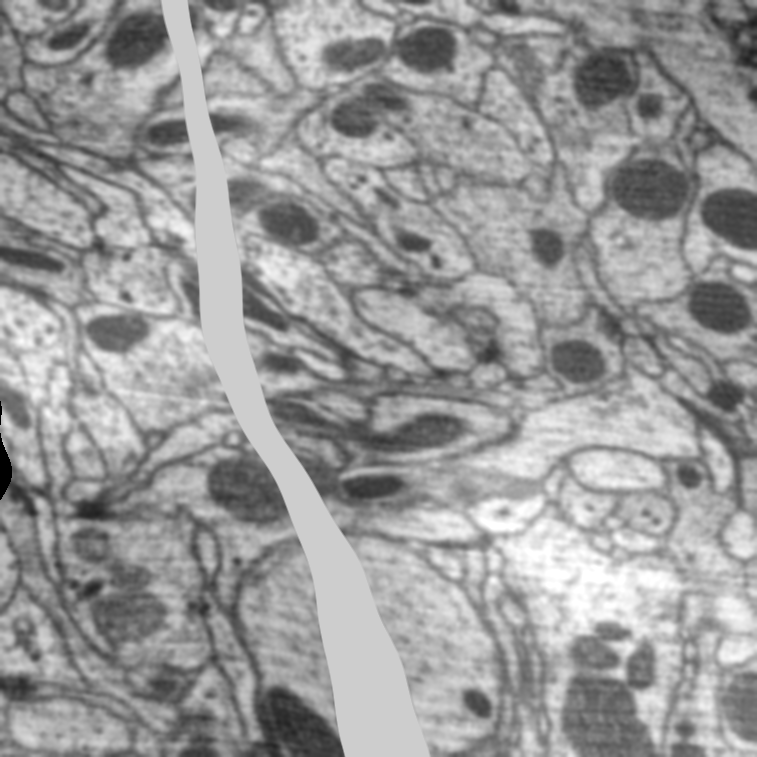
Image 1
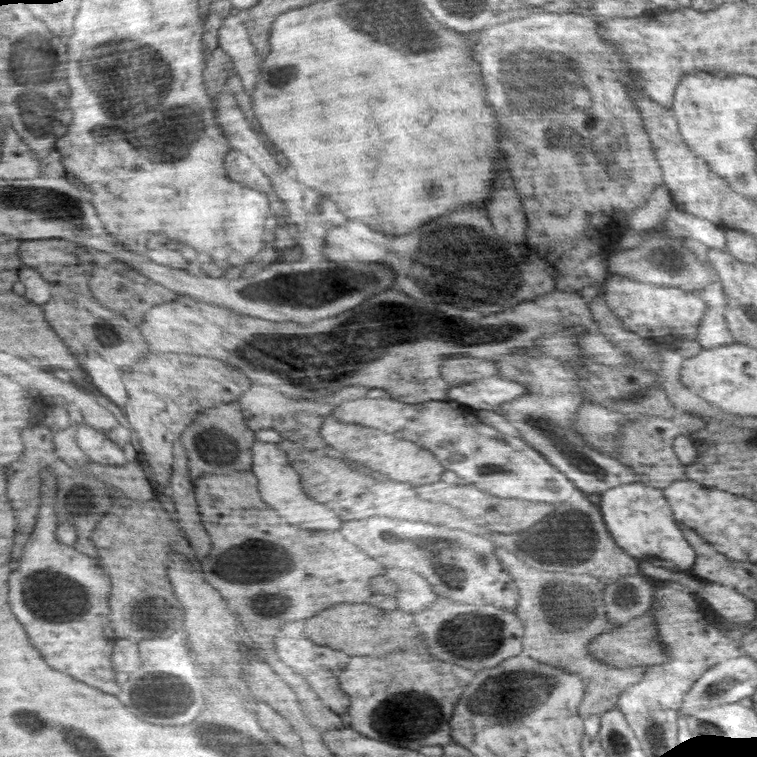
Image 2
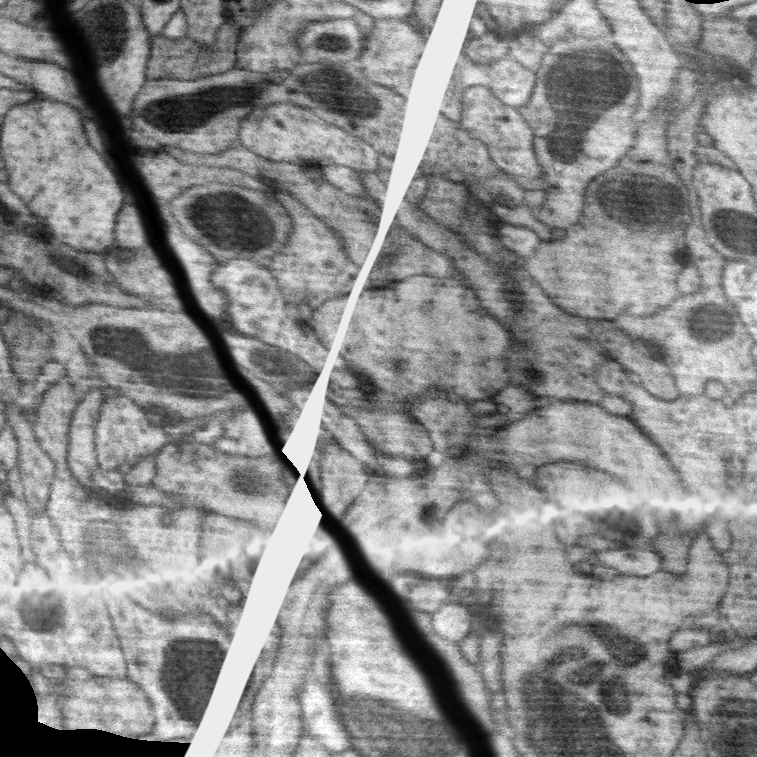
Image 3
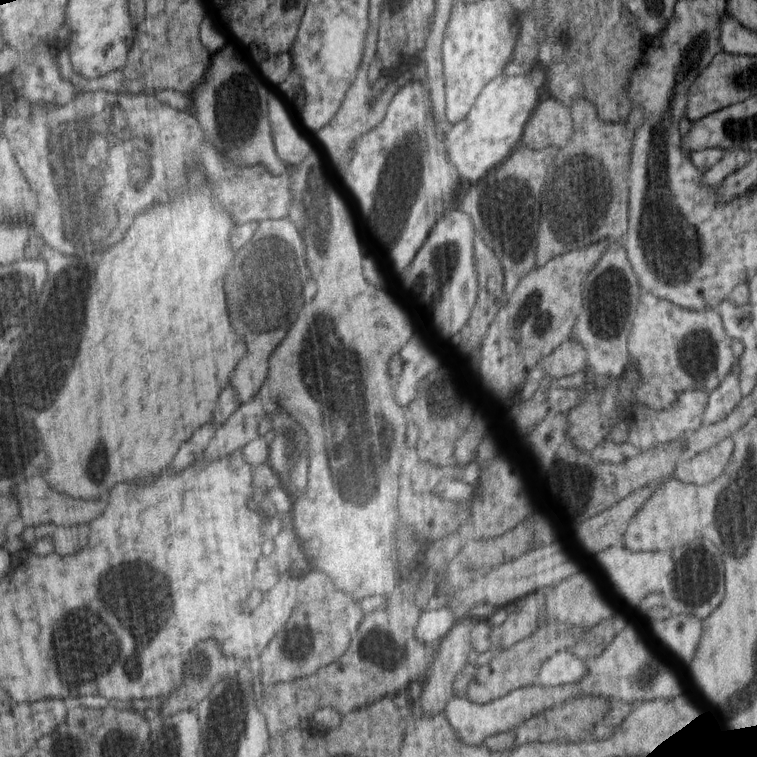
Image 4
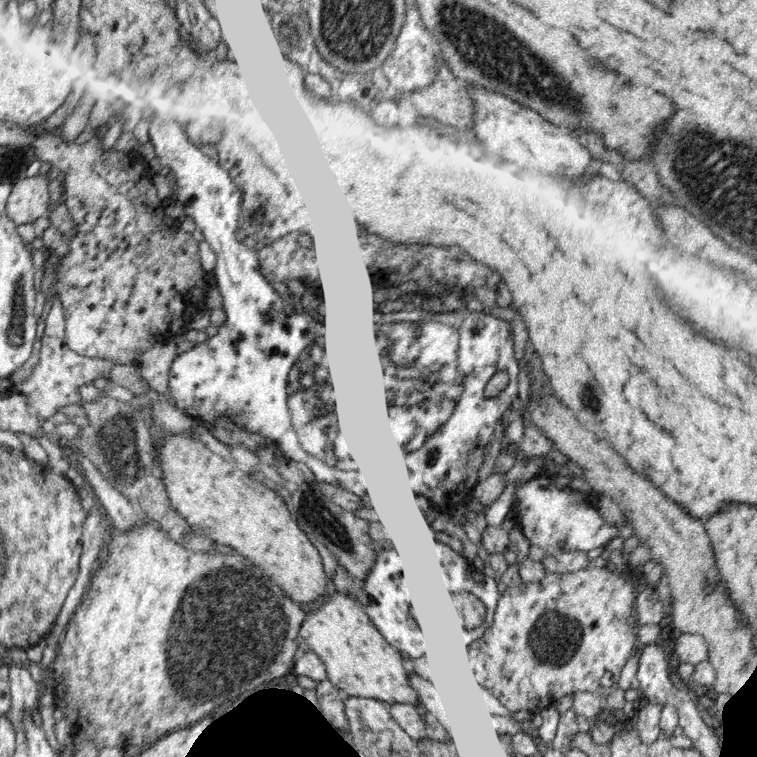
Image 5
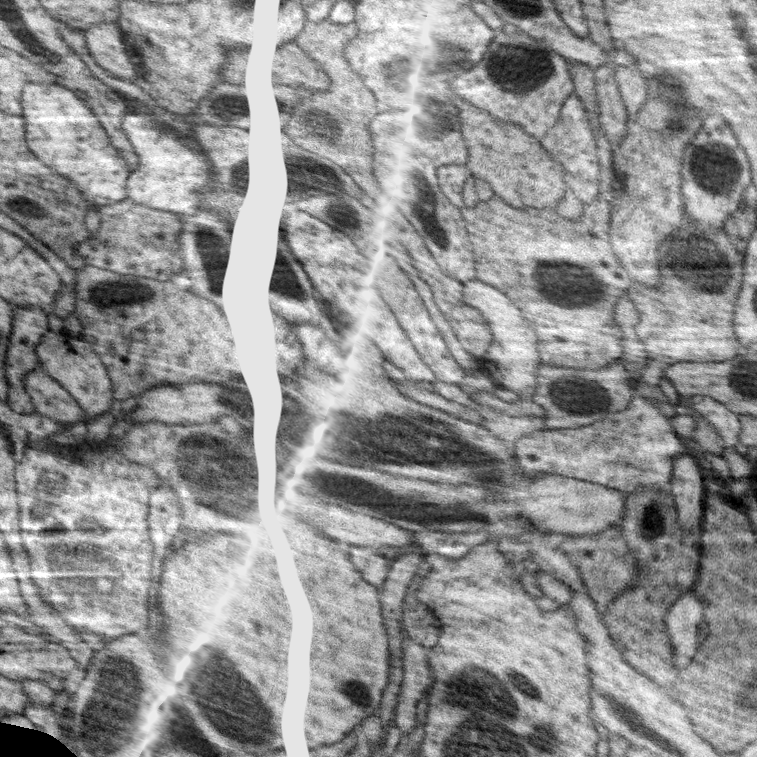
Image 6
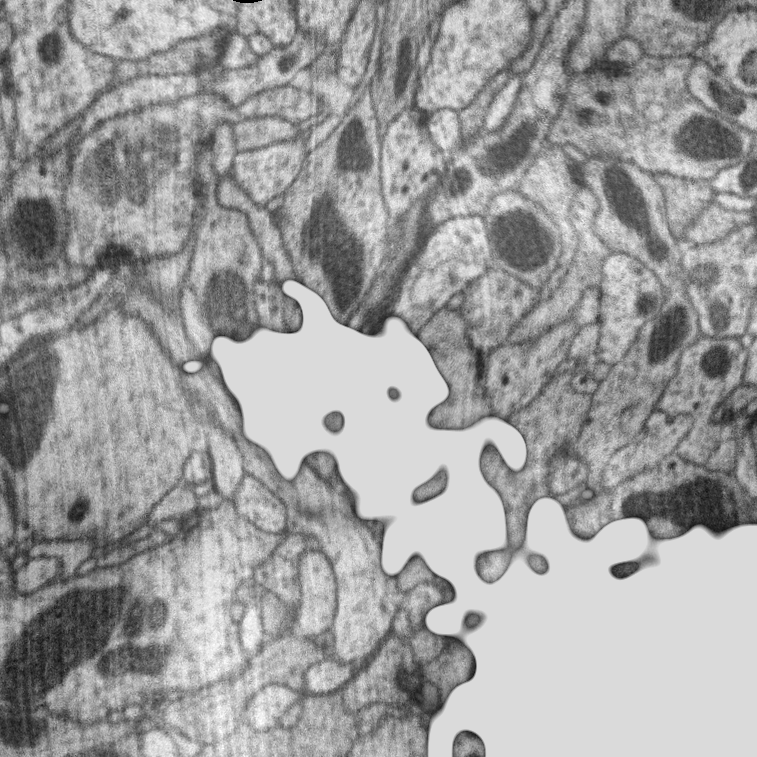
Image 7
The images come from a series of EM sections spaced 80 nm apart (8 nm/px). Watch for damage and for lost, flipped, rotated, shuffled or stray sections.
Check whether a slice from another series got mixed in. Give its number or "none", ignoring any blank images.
5

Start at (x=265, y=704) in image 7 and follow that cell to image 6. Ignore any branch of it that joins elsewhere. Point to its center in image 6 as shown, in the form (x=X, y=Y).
(x=685, y=618)

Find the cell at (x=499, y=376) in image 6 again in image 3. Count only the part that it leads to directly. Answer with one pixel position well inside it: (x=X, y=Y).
(x=425, y=334)

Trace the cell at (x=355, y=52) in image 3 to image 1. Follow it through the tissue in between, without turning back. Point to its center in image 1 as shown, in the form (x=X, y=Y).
(x=329, y=39)

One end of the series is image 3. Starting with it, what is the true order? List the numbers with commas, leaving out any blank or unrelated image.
3, 7, 1, 6, 2, 4

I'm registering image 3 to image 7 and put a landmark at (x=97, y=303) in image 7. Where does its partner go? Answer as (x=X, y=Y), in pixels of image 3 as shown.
(x=299, y=626)

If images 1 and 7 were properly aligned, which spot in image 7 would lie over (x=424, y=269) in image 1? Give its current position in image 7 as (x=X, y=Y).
(x=496, y=363)

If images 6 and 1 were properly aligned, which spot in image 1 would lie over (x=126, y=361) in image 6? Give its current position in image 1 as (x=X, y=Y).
(x=142, y=399)

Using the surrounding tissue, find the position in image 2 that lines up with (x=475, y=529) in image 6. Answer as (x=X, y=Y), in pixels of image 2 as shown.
(x=248, y=281)

